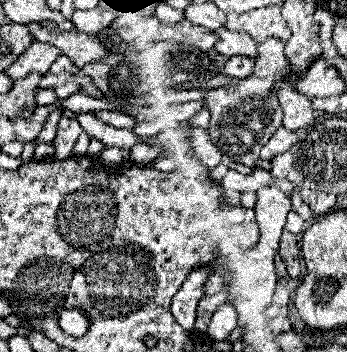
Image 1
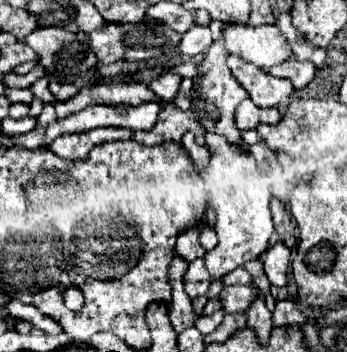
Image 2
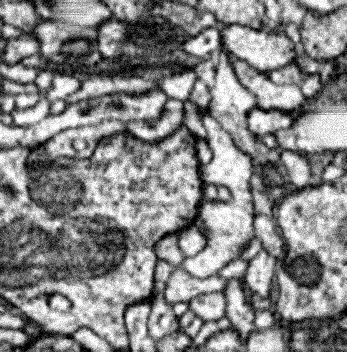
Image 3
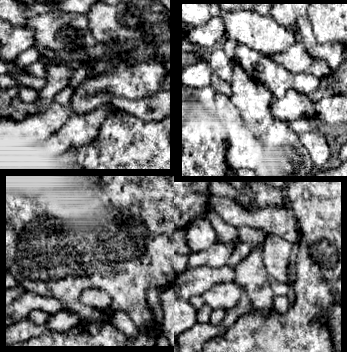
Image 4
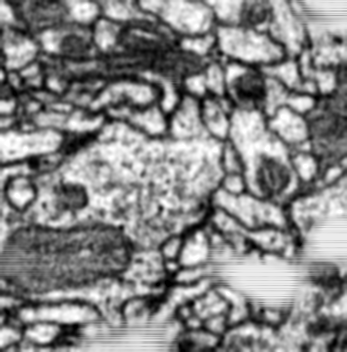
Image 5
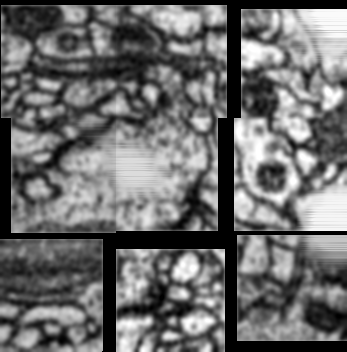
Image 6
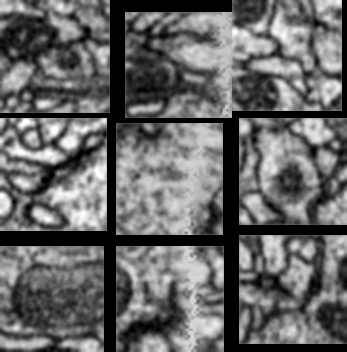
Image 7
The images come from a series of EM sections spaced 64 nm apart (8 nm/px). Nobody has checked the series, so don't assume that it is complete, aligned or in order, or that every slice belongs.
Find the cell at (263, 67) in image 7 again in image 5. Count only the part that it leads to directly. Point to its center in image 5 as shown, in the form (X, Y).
(288, 71)

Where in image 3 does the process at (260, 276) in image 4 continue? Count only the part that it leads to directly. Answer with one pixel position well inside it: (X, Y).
(243, 317)

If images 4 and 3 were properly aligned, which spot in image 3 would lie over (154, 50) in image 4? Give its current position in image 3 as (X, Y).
(153, 68)

